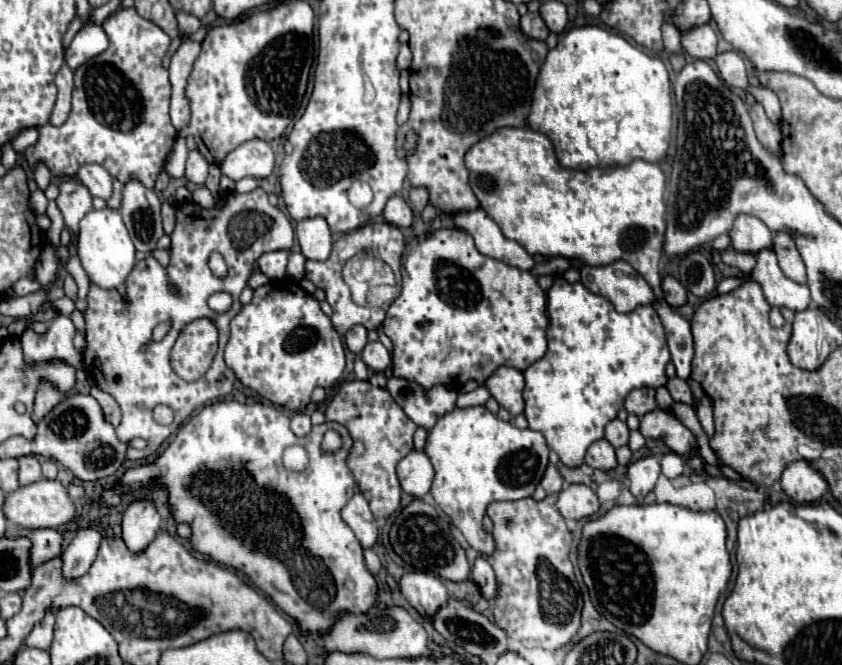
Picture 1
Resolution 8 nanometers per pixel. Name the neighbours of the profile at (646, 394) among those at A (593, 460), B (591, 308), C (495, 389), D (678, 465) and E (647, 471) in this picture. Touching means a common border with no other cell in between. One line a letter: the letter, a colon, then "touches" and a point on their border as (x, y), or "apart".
A: apart
B: touches (633, 390)
C: apart
D: apart
E: apart

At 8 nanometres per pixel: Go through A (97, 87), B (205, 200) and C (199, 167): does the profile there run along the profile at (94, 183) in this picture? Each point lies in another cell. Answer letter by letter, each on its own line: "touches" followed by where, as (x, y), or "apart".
A: touches (98, 164)
B: apart
C: apart

